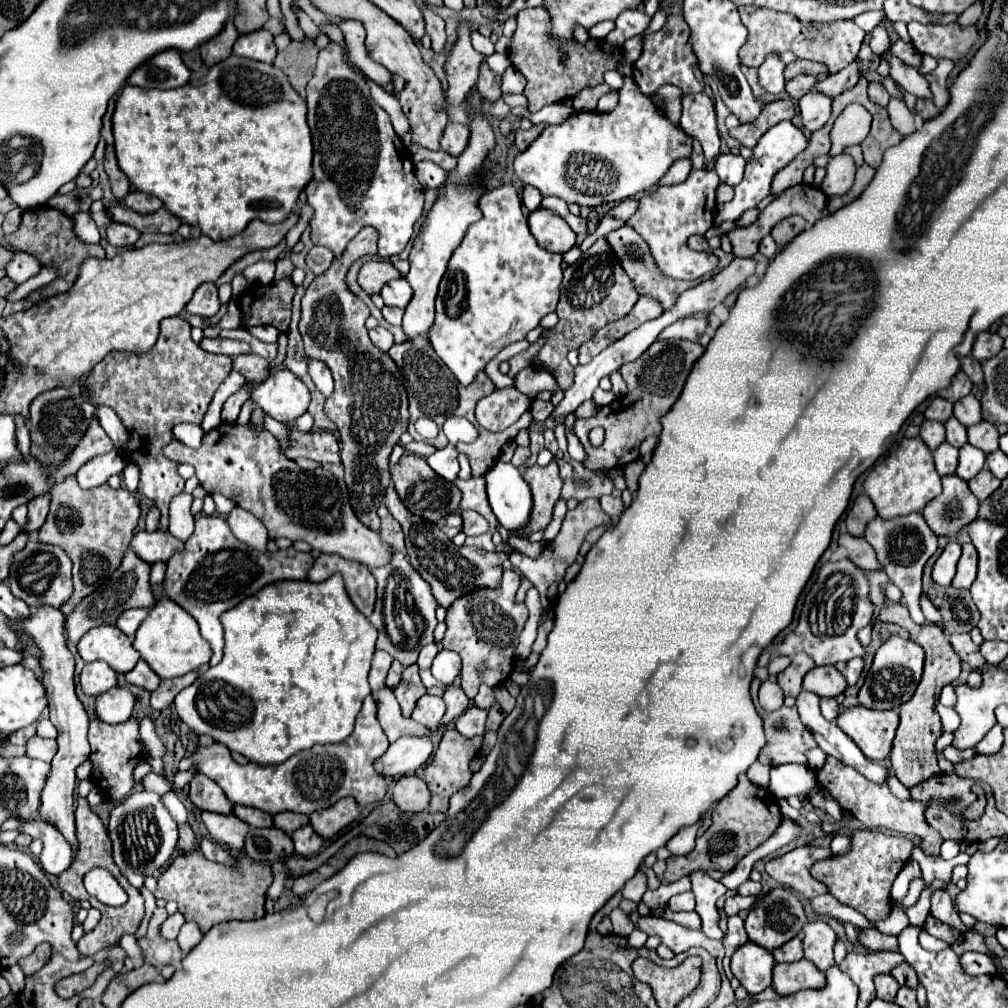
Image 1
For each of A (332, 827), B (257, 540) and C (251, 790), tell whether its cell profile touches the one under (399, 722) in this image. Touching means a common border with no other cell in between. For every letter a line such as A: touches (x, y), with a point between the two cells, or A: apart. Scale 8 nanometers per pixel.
A: apart
B: apart
C: touches (378, 720)

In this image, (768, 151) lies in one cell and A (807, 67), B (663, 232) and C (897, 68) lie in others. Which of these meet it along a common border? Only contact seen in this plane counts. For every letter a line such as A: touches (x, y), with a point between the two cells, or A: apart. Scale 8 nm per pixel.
A: apart
B: touches (714, 214)
C: apart

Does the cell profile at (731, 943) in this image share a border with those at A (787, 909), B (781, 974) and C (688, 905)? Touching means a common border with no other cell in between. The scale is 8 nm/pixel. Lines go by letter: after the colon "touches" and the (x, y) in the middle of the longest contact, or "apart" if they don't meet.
A: touches (746, 930)
B: apart
C: apart

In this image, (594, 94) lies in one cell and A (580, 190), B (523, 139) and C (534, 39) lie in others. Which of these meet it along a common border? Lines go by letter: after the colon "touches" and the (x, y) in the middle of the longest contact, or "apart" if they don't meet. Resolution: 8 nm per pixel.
A: touches (585, 110)
B: apart
C: touches (587, 87)

